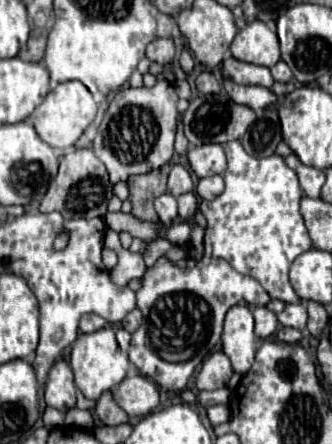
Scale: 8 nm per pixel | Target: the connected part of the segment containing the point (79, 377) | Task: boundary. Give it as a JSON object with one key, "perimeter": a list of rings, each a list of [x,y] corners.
{"perimeter":[[[100,328],[92,334],[80,334],[72,346],[70,354],[70,366],[74,370],[74,384],[76,388],[90,400],[98,400],[106,390],[112,390],[118,386],[126,372],[130,370],[130,360],[126,354],[120,352],[114,330],[112,328]]]}

